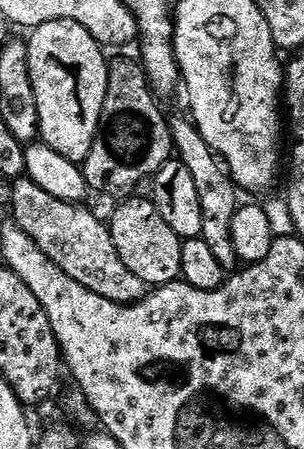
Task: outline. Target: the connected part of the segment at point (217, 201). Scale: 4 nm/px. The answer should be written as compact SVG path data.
M174 119L171 124L175 156L183 166L187 166L191 174L191 182L195 182L195 194L199 194L199 206L203 214L200 239L205 240L207 246L211 246L211 254L215 254L215 258L219 258L221 265L229 270L232 269L232 264L238 263L229 231L239 207L239 199L237 200L239 189L234 184L228 167L222 163L217 153L211 150L211 146L207 146L207 142L199 134L197 125L188 119L185 120Z

